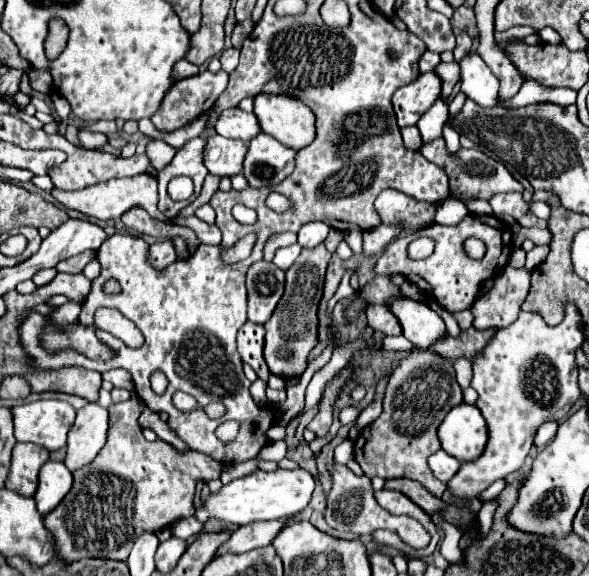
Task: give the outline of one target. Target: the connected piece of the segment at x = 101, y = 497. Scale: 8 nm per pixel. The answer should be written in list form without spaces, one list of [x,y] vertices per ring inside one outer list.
[[[130,398],[122,404],[110,404],[110,434],[106,446],[94,458],[90,466],[84,466],[74,472],[74,486],[48,516],[44,516],[44,524],[52,528],[56,536],[56,548],[60,548],[62,560],[80,560],[80,558],[112,558],[126,560],[132,550],[134,540],[142,532],[158,532],[178,522],[180,518],[188,518],[194,514],[194,492],[196,484],[214,480],[220,476],[222,464],[210,458],[208,454],[188,450],[180,452],[172,444],[164,440],[148,442],[142,436],[142,428],[138,424],[138,416],[144,410],[144,404],[136,398]]]

